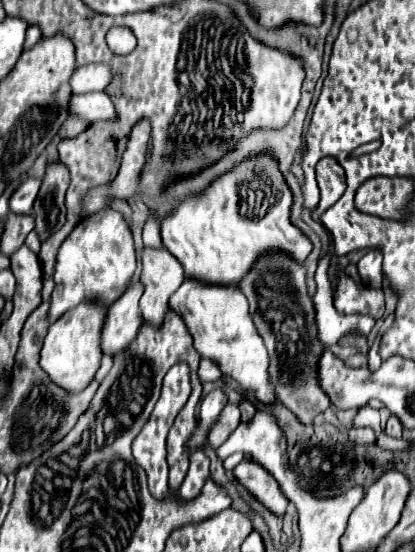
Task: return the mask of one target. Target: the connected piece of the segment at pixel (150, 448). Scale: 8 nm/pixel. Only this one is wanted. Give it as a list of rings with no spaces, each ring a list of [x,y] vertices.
[[[178,363],[174,365],[166,377],[164,377],[164,385],[162,385],[162,395],[148,419],[148,423],[142,427],[140,435],[134,439],[134,445],[132,445],[132,451],[134,451],[134,457],[136,457],[136,463],[140,467],[146,467],[146,474],[148,480],[148,487],[150,493],[160,499],[160,501],[166,501],[170,497],[170,489],[168,485],[168,471],[169,466],[167,463],[167,449],[166,442],[168,437],[168,429],[172,427],[174,419],[176,419],[176,413],[184,407],[184,403],[188,401],[188,395],[190,395],[192,387],[190,387],[190,369],[186,363]]]

